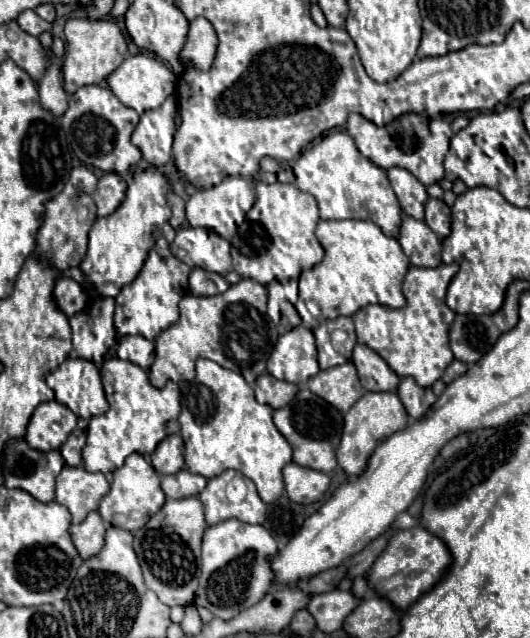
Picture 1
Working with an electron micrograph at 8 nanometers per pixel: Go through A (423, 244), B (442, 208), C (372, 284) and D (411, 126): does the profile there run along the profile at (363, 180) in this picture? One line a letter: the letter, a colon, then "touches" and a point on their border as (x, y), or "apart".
A: touches (400, 226)
B: apart
C: touches (364, 220)
D: touches (354, 140)

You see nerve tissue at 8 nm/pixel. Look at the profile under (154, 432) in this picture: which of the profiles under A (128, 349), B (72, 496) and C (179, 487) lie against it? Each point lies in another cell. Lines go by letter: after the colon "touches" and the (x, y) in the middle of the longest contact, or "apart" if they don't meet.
A: touches (132, 362)
B: touches (94, 471)
C: apart

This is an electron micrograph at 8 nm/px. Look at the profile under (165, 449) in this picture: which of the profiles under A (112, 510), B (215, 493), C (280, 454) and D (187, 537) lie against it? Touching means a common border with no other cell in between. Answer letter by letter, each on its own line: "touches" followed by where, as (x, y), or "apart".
A: touches (153, 466)
B: apart
C: touches (183, 449)
D: apart

